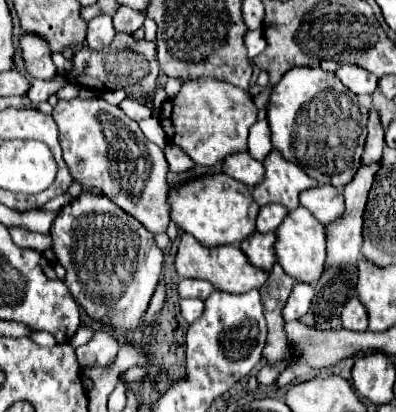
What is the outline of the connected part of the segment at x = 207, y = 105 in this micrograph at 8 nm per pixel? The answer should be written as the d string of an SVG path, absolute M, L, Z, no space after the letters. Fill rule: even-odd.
M192 80L162 104L158 118L170 144L180 146L200 166L214 166L232 152L248 150L246 138L256 116L258 108L246 90L220 80Z

